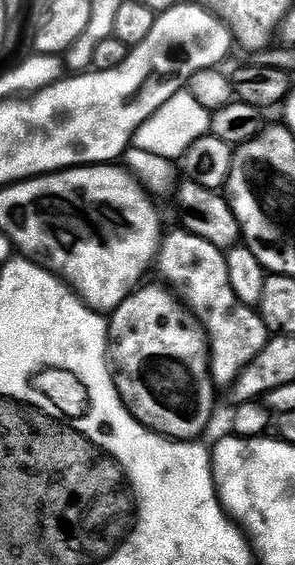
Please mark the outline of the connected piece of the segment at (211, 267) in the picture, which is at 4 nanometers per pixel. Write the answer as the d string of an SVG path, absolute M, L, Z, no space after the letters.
M185 231L177 232L167 232L163 236L158 247L156 273L158 269L163 277L161 280L202 324L210 342L210 377L215 386L229 387L242 374L244 367L264 351L271 339L271 331L255 306L236 299L236 291L232 291L232 283L228 280L226 253L208 243L208 239L200 239Z

